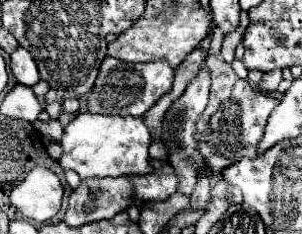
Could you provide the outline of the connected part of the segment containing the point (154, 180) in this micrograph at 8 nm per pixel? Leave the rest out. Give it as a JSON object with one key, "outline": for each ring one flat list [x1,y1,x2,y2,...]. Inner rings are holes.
{"outline":[[150,160,150,164,154,166,152,174,146,176,130,176,130,184,134,186,134,200,142,200,142,202,150,202,150,200,168,200,178,186,178,178,172,170,172,166,168,162,154,162]]}

